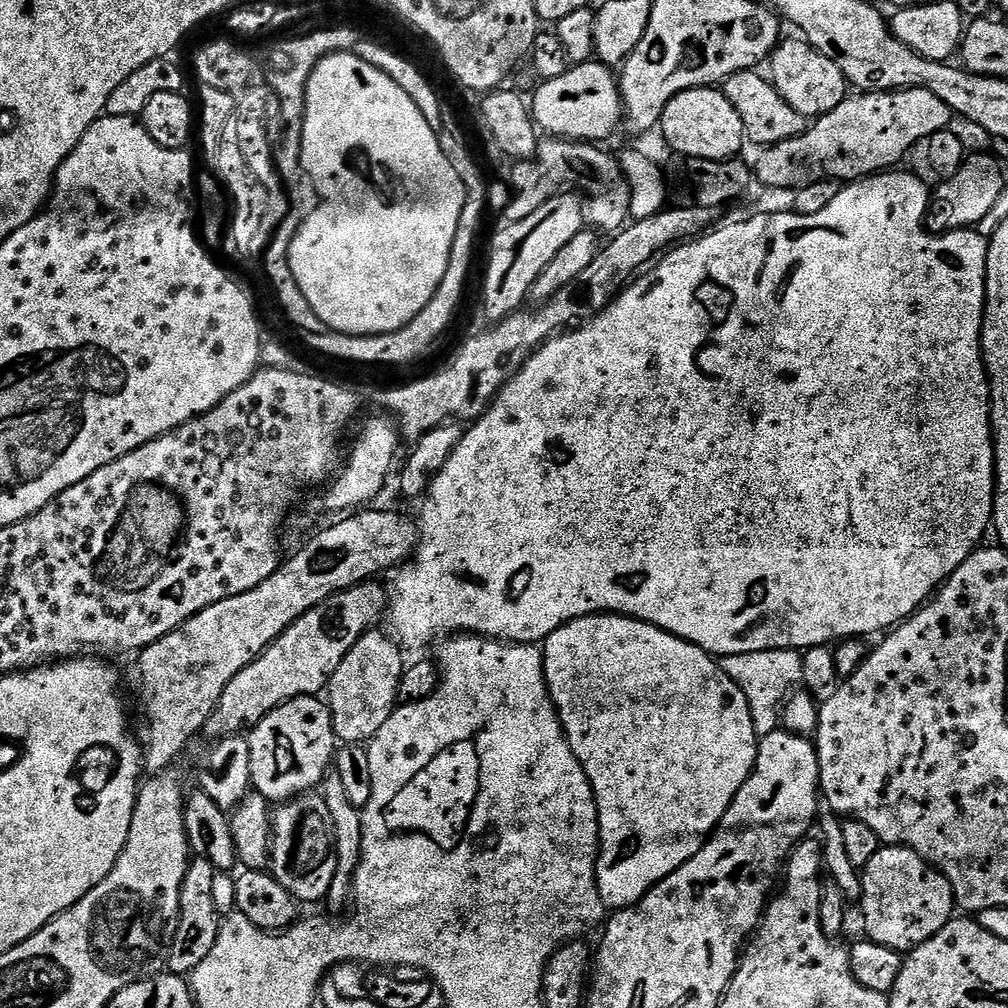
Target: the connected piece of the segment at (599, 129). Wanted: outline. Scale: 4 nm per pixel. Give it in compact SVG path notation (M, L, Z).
M589 62L569 67L562 78L545 80L536 97L530 100L530 112L535 123L545 128L552 138L577 142L604 142L626 116L624 99L620 97L617 73L609 65Z

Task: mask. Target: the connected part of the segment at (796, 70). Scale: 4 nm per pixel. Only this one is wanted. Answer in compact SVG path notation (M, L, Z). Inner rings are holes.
M803 38L795 39L785 39L772 49L770 79L776 85L778 94L782 94L782 98L786 98L786 102L790 102L790 106L794 106L798 114L806 118L825 116L849 95L848 79L842 74L842 70L838 70L838 66L834 66L834 62L830 62L830 58L826 58L826 54L814 50Z

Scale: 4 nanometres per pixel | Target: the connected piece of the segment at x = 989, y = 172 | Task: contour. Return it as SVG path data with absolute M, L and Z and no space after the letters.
M972 154L968 158L968 161L965 159L952 175L941 183L944 185L937 192L935 189L934 199L926 216L926 228L929 233L943 234L979 226L982 218L986 218L990 210L994 210L994 202L998 202L998 198L1006 191L1004 172L992 154Z

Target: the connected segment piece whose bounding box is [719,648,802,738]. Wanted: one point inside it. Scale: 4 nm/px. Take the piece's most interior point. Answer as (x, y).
(768, 678)

